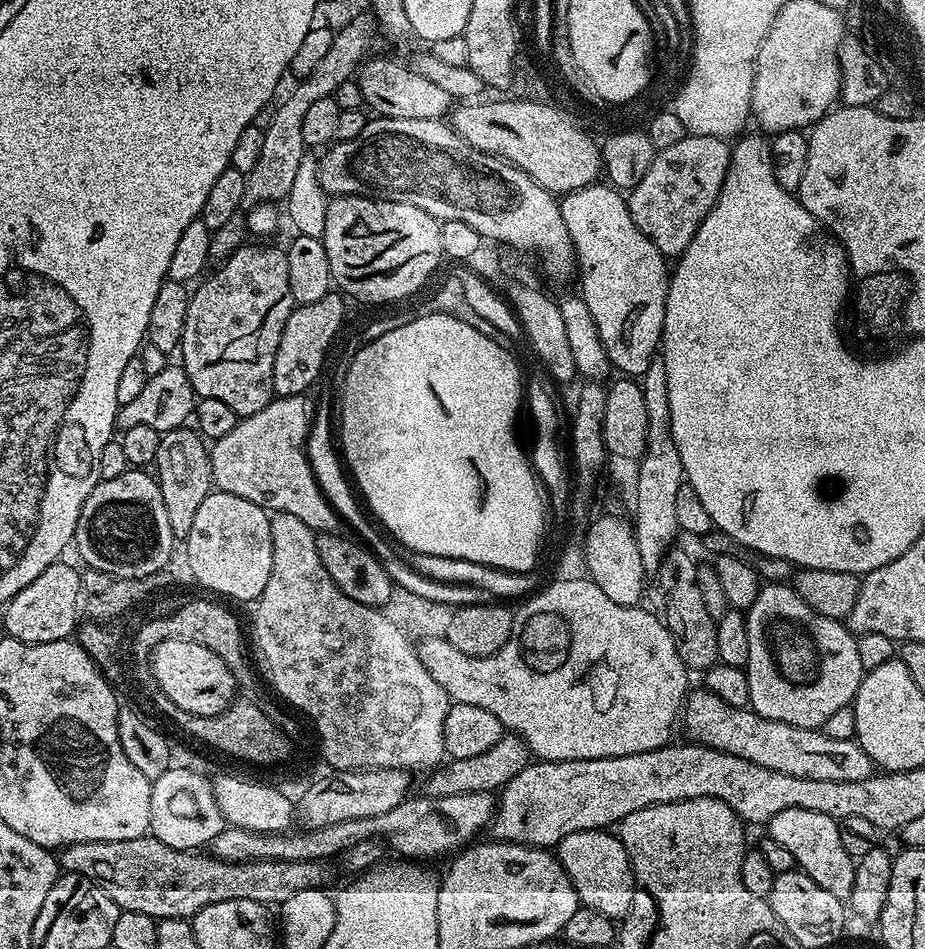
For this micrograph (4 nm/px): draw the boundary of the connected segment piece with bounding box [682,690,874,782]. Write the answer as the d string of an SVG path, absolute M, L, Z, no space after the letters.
M707 690L693 691L689 695L682 709L682 728L692 735L689 737L693 741L705 744L707 748L717 748L758 766L766 766L766 770L790 774L794 778L858 782L874 772L871 758L855 739L826 738L822 730L767 720L751 707L734 708Z

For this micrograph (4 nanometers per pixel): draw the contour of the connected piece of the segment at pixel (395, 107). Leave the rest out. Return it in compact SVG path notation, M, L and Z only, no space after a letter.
M372 60L359 69L358 83L364 103L373 108L377 117L418 118L419 120L438 120L449 115L454 101L446 90L441 90L435 82L426 82L415 67L399 64L396 60Z

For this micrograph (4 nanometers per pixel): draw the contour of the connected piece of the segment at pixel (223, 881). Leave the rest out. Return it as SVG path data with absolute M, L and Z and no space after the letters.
M151 834L138 838L119 840L118 842L86 842L74 843L61 849L58 863L69 875L90 878L94 886L98 886L123 911L135 910L138 914L150 914L157 922L166 918L191 918L206 906L214 902L230 902L231 900L249 900L265 906L281 906L293 898L299 891L323 889L335 878L338 868L332 860L248 860L246 863L234 864L228 860L217 860L211 854L200 850L174 850L166 846L166 842L158 842Z

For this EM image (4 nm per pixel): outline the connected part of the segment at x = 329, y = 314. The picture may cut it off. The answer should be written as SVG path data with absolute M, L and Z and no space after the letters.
M333 290L318 298L318 302L296 304L290 318L286 318L286 326L282 330L282 338L278 342L278 354L274 358L272 371L272 391L276 396L298 396L307 393L307 388L320 376L324 368L324 355L344 320L345 297Z

